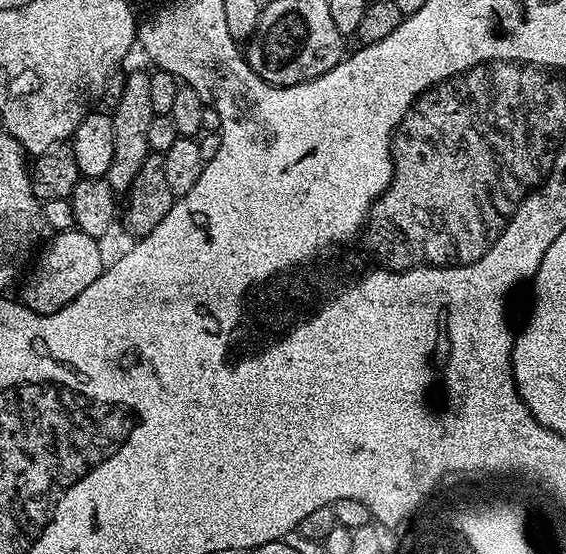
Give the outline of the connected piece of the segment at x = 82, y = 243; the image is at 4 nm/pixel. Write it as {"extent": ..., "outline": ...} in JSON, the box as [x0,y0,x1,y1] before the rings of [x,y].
{"extent":[18,229,106,315],"outline":[[[75,229],[61,231],[51,238],[52,244],[45,249],[40,260],[35,260],[36,268],[27,272],[28,280],[26,275],[24,288],[18,294],[19,302],[39,315],[49,315],[74,301],[85,289],[90,289],[94,281],[98,281],[106,266],[104,255],[100,252],[101,240]]]}

